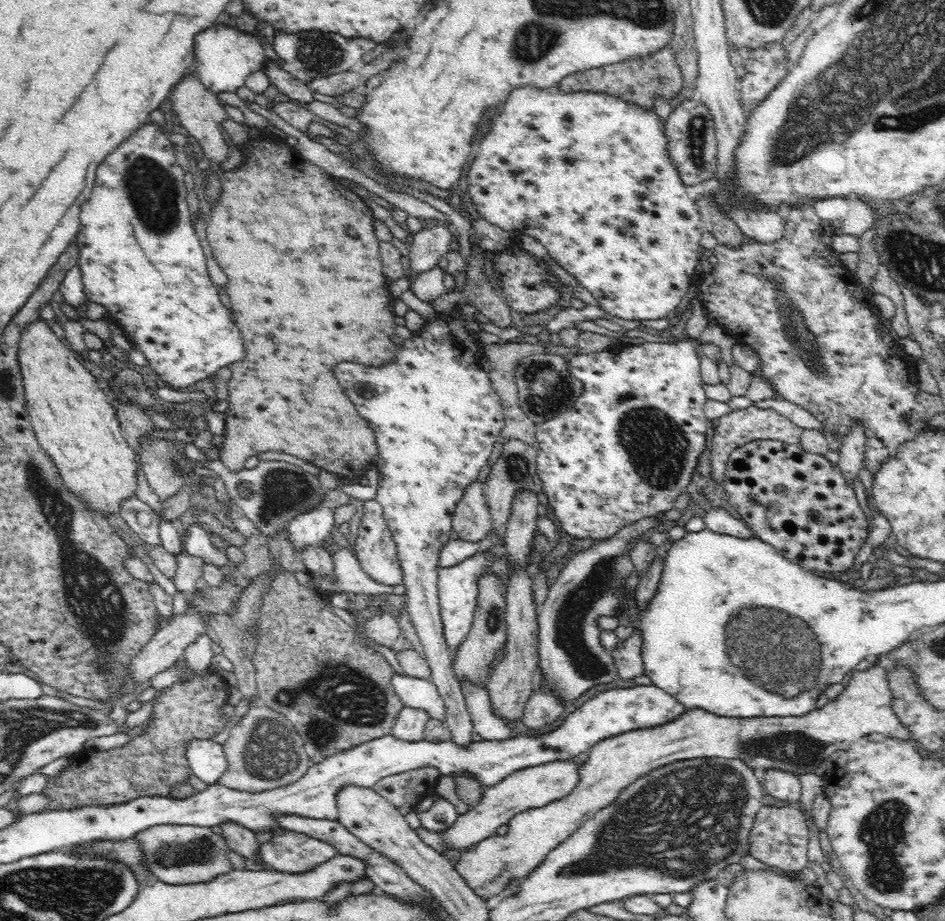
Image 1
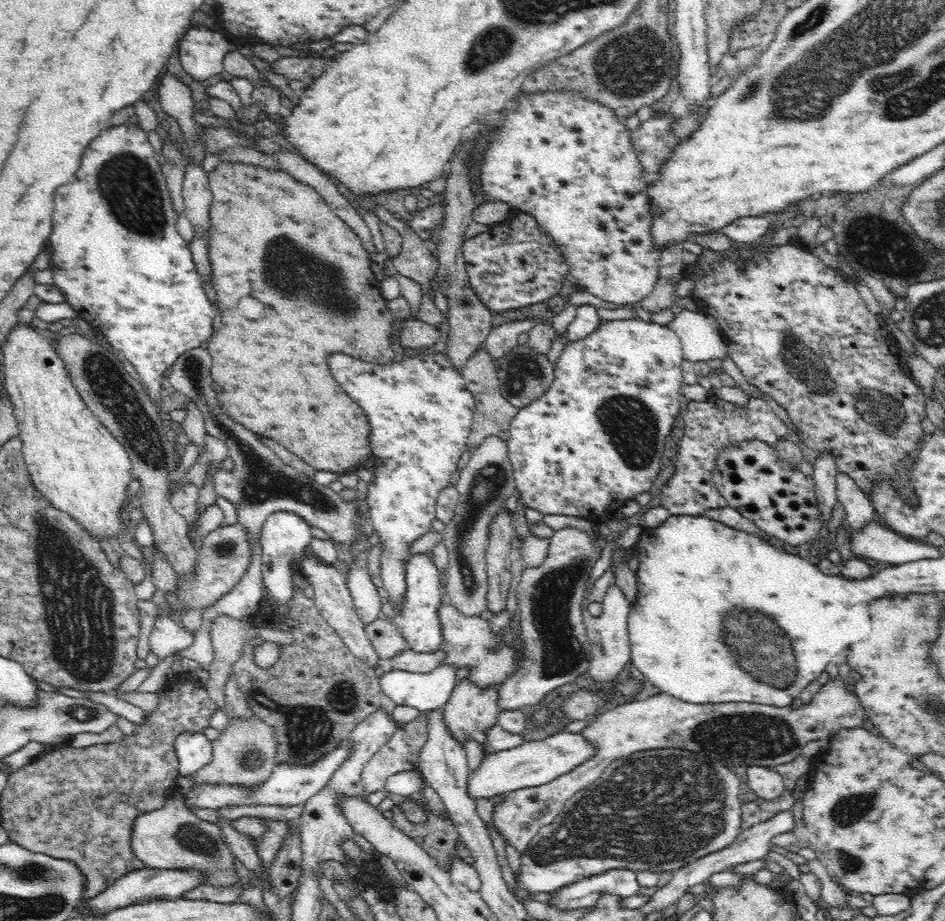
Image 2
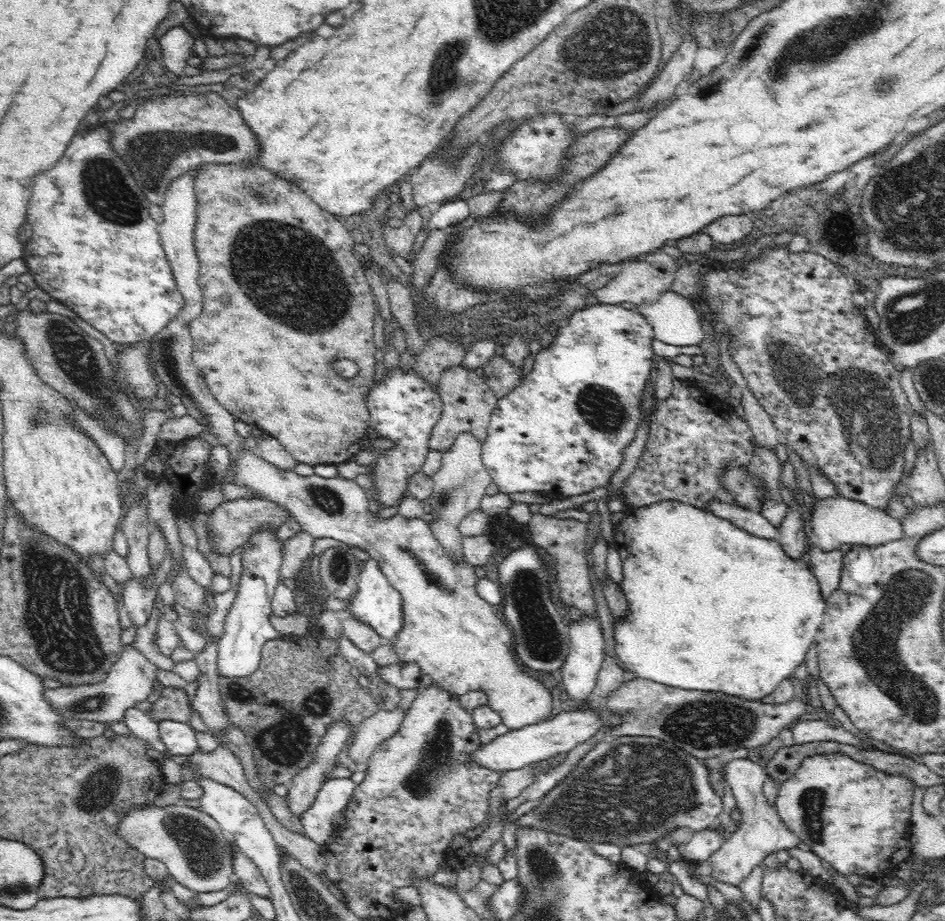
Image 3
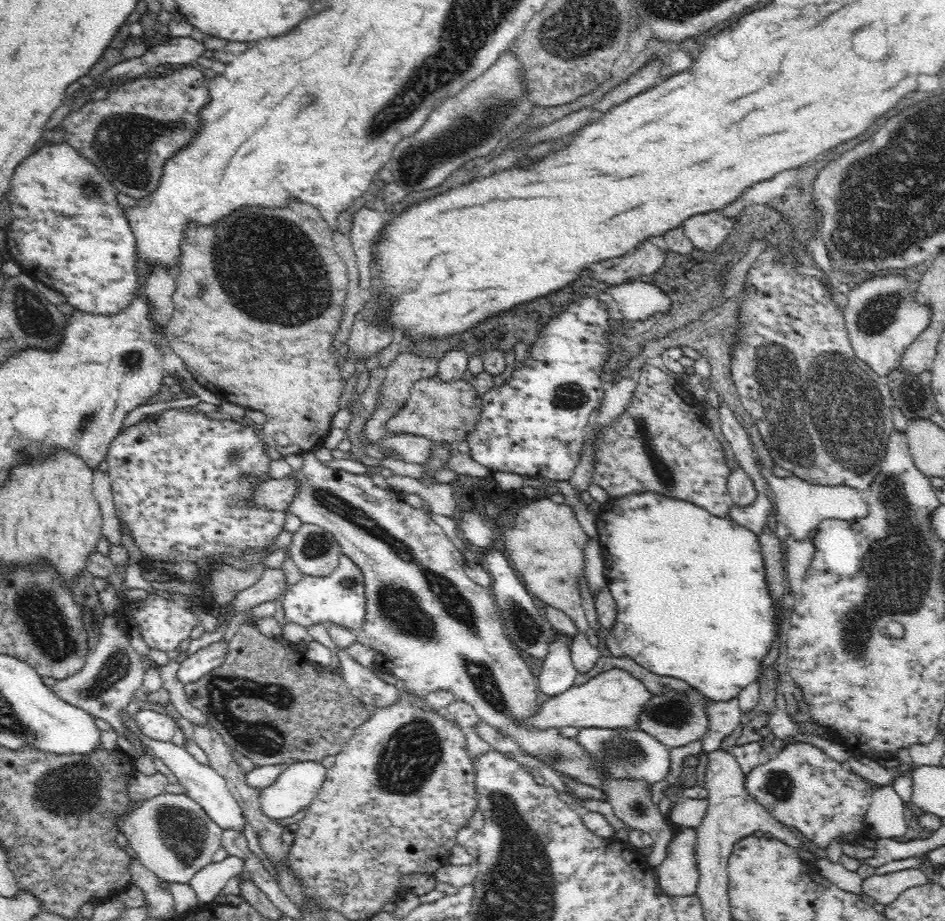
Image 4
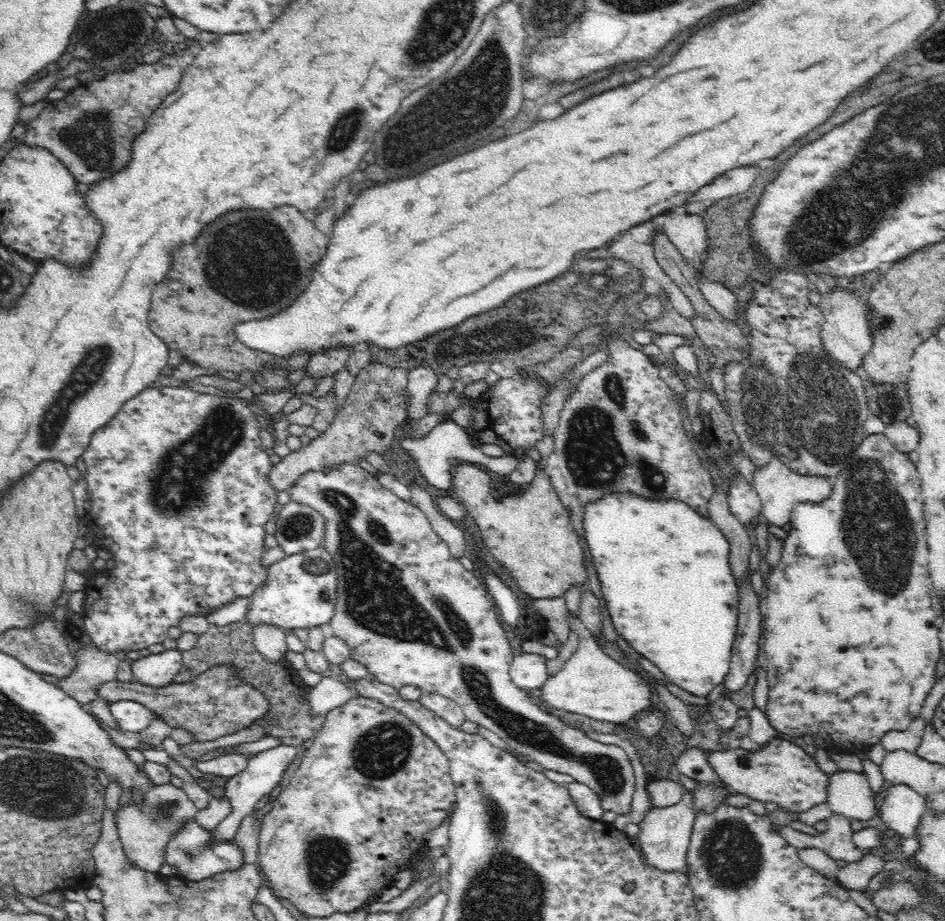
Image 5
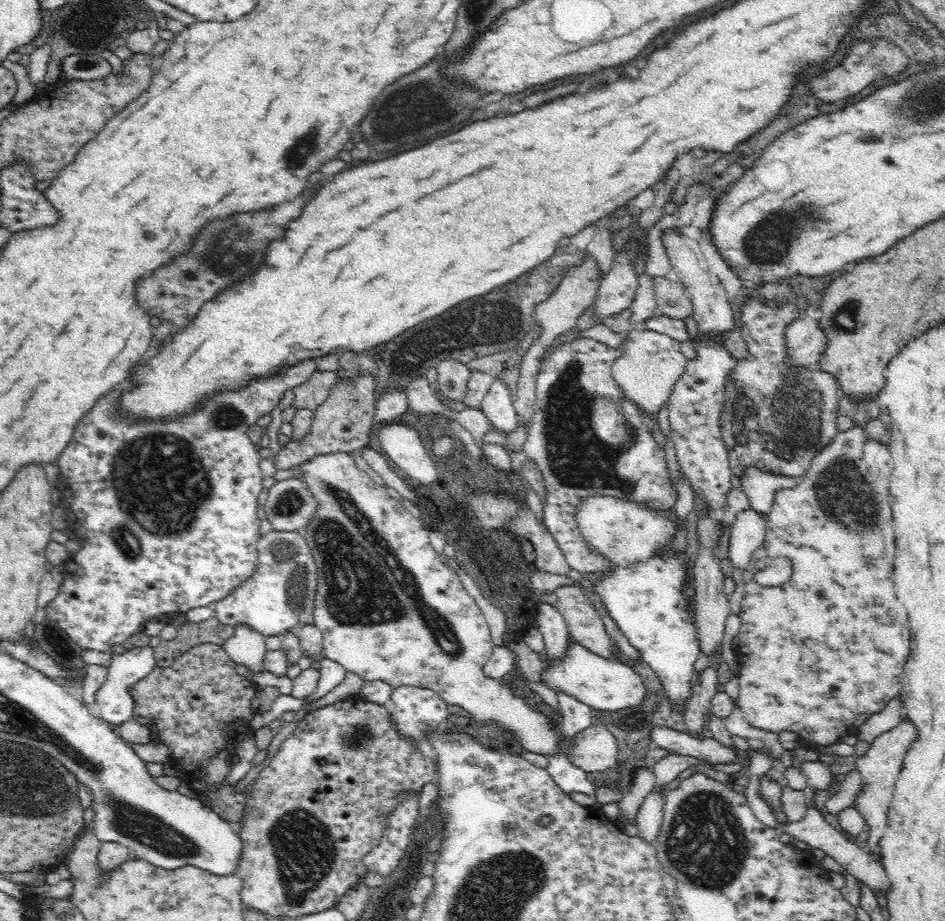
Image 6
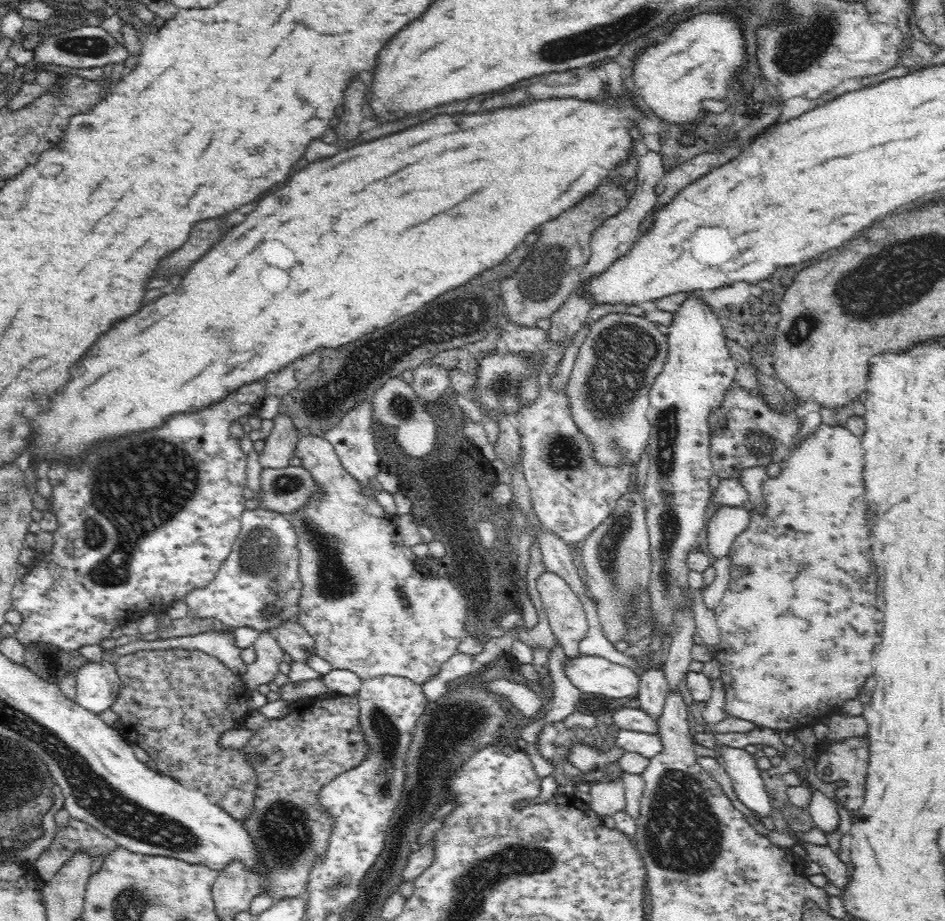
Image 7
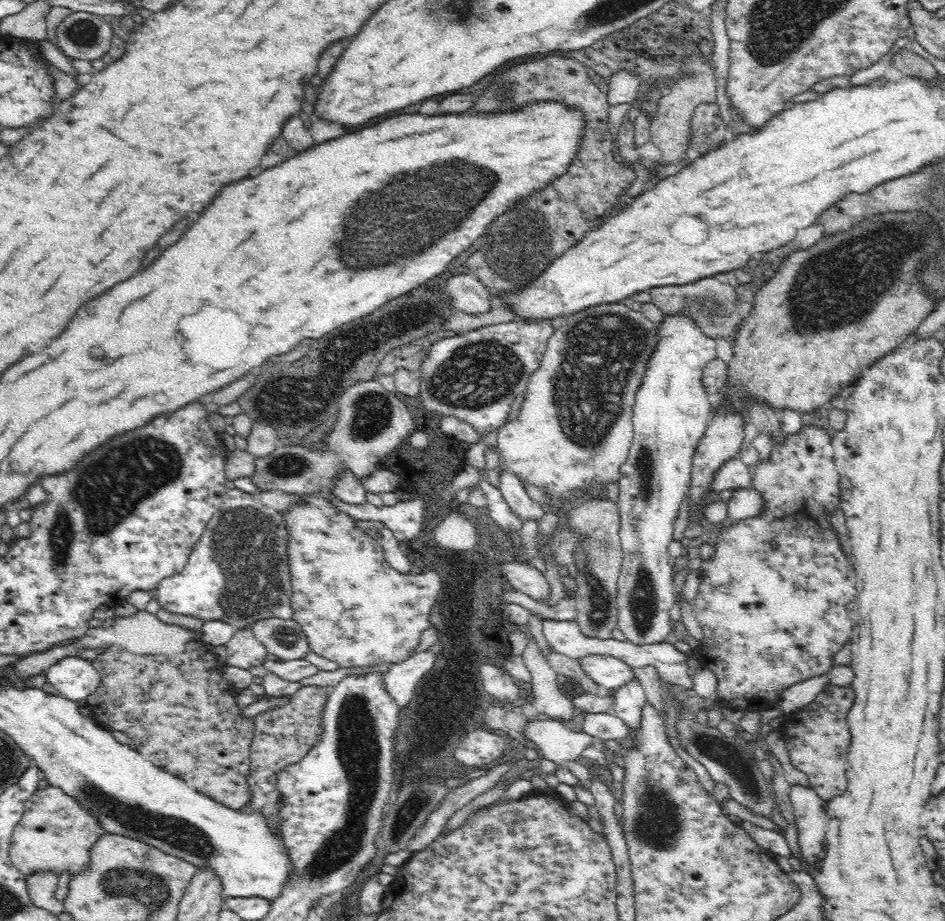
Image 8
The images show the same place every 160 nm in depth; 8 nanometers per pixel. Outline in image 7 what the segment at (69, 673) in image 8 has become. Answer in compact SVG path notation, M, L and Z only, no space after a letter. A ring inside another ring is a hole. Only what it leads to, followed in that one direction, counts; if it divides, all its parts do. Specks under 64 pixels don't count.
M108 651L102 662L87 663L78 670L76 674L76 692L75 701L92 713L98 716L108 709L115 703L119 697L119 690L123 685L121 678L119 677L119 670L117 670L117 662L120 655L115 652Z

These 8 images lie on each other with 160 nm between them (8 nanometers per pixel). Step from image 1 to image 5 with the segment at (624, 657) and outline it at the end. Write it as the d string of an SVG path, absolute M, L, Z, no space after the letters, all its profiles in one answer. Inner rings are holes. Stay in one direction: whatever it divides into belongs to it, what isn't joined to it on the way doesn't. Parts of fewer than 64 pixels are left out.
M527 648L520 656L514 656L510 669L514 684L531 693L539 693L552 676L548 671L548 660L531 648Z

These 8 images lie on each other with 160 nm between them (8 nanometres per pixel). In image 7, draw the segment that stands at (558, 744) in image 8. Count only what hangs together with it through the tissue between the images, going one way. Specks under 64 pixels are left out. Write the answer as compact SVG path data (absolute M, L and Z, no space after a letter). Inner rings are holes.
M579 744L572 748L569 760L579 770L590 772L608 763L620 763L623 756L628 752L627 748L618 746L609 751L599 751L598 749Z

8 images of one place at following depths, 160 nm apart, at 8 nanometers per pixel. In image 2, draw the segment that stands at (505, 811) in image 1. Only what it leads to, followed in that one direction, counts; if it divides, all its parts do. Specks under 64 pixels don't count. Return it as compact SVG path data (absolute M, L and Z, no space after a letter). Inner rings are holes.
M560 731L545 740L524 742L516 748L489 753L482 765L470 775L468 792L474 801L500 800L512 791L547 785L585 763L593 754L594 747L584 739L583 734Z

